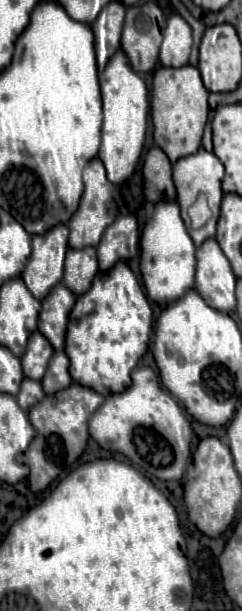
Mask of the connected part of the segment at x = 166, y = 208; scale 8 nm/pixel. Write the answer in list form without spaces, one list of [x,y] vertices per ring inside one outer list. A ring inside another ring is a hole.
[[[159,202],[141,234],[141,276],[153,302],[173,302],[195,286],[195,246],[179,214],[177,202]]]

